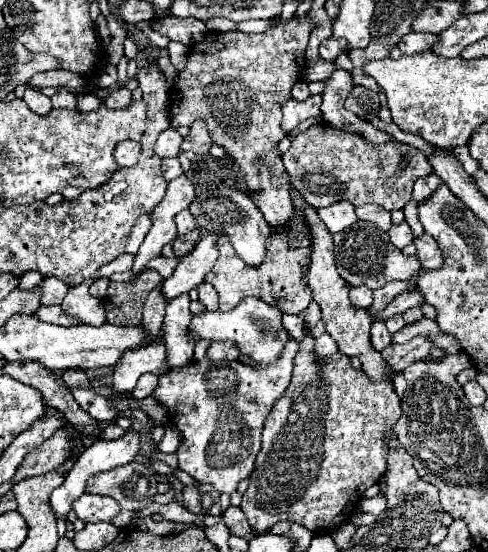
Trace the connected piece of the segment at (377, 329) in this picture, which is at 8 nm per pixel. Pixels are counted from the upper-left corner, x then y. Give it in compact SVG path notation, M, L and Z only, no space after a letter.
M373 322L373 326L371 326L371 344L373 344L373 348L383 350L391 342L393 342L393 336L385 328L385 322Z

